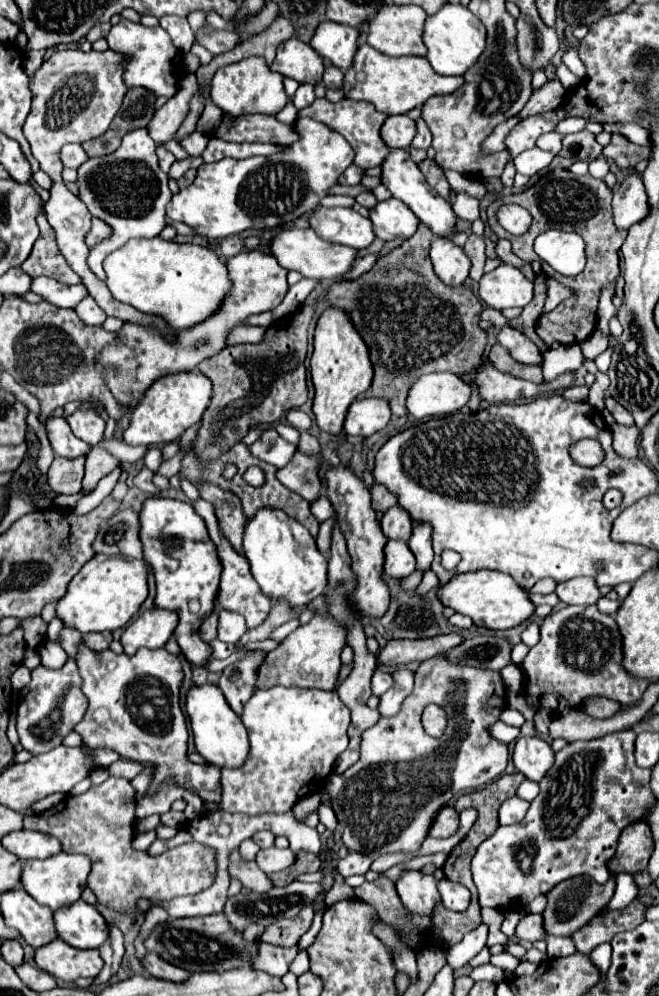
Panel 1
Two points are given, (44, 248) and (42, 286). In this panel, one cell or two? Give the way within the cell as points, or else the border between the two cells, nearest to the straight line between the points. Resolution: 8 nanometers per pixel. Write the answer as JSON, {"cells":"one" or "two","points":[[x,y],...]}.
{"cells":"two","points":[[30,280],[37,276],[48,276],[57,280],[57,282],[68,285],[77,285],[81,282]]}

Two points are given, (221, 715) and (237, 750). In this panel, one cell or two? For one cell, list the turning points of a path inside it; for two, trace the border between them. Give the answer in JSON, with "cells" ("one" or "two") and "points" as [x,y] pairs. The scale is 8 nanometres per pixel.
{"cells":"one","points":[[229,732]]}

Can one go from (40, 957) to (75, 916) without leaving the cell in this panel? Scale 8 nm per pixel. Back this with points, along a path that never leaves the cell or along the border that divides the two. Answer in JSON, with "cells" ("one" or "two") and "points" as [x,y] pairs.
{"cells":"two","points":[[58,937],[61,938],[61,940],[64,940],[67,944],[69,944],[69,946],[72,946],[73,948],[78,948],[79,950],[98,949]]}

